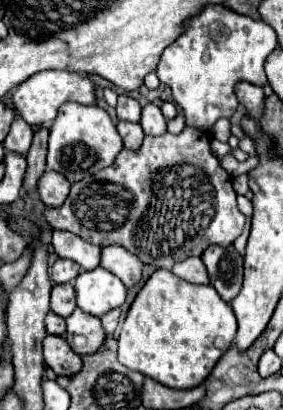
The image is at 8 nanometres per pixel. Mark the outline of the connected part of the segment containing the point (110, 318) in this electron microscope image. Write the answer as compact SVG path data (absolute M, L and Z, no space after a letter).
M112 309L110 313L106 313L106 315L100 317L100 321L102 321L102 325L104 325L104 329L106 329L108 335L114 333L114 329L118 325L118 317L120 317L120 309Z

